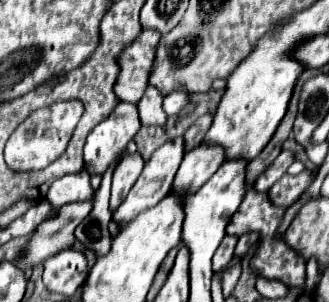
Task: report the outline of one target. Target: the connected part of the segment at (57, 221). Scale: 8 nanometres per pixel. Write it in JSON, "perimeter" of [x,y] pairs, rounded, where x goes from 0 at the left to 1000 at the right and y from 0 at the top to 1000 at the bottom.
{"perimeter":[[[231,666],[182,685],[164,725],[140,725],[103,765],[85,825],[55,864],[61,891],[85,891],[134,858],[182,838],[188,825],[213,825],[225,811],[225,758],[249,738],[249,725],[280,699],[280,666]]]}

